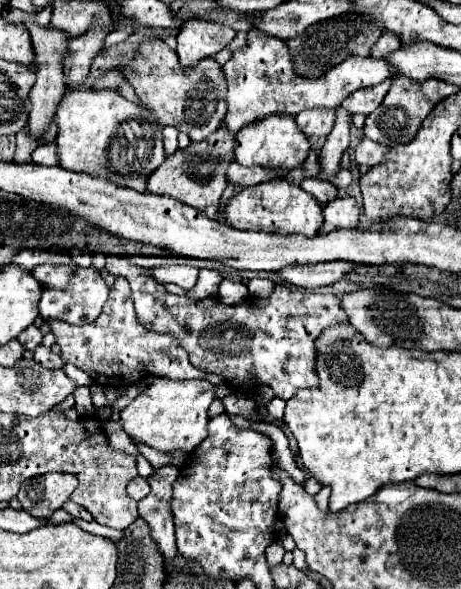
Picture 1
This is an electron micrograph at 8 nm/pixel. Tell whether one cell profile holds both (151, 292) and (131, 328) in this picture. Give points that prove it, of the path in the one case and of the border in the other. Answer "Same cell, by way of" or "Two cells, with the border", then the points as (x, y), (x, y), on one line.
Two cells, with the border (116, 276), (126, 277), (127, 281), (129, 281), (138, 320), (151, 331), (174, 337), (183, 349)

